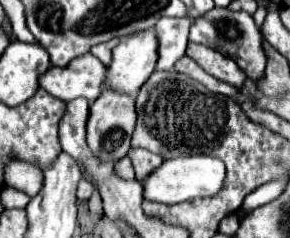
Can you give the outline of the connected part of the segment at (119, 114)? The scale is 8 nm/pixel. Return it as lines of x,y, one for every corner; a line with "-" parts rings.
104,88
98,100
90,106
90,120
88,120
88,144
90,150
102,160
120,160
130,150
130,138
136,126
136,96
114,92

